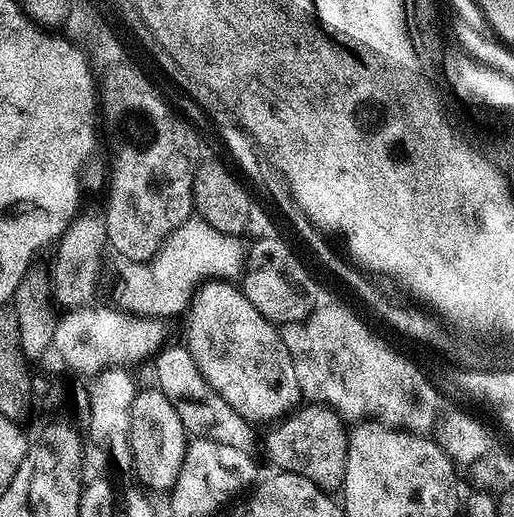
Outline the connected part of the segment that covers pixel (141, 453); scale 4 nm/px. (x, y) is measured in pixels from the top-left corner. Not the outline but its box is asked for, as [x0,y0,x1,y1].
[129,386,188,491]

